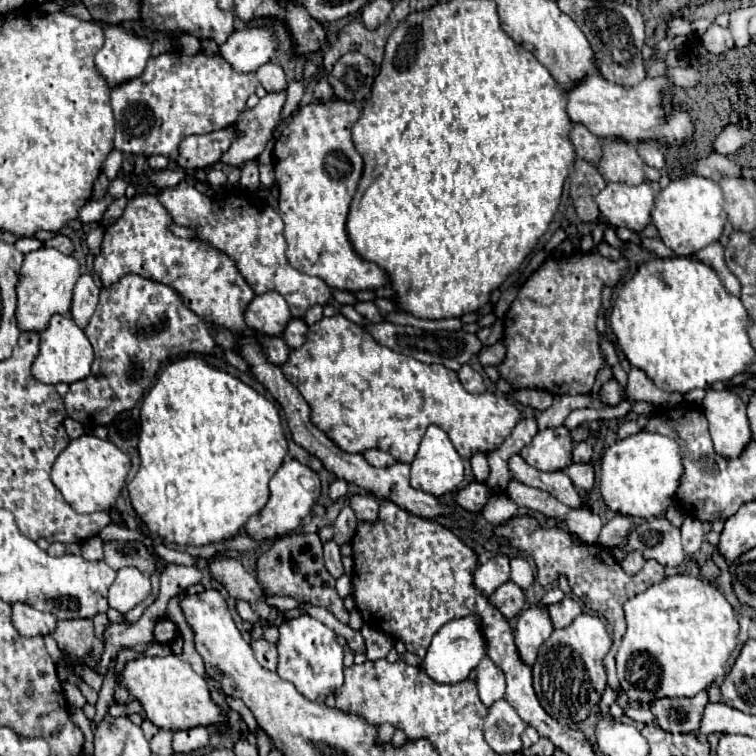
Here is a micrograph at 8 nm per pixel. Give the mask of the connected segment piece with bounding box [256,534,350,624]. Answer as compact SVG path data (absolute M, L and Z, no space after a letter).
M294 534L276 540L274 546L264 556L260 556L256 564L256 576L270 596L292 596L298 602L310 602L316 606L320 604L330 610L342 624L348 624L350 620L350 614L336 592L336 580L324 568L322 542L318 534Z

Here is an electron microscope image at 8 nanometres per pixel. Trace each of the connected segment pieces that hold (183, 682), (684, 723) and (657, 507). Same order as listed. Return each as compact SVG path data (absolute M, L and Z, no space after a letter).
M174 654L142 656L134 658L134 662L126 662L126 670L122 670L122 686L126 686L130 694L134 694L134 700L142 704L148 720L158 728L184 730L192 726L226 722L226 716L210 700L204 678L198 676L188 662L180 660Z
M706 690L692 698L658 698L648 704L658 726L666 732L696 734L700 730L702 714L708 704Z
M638 432L614 442L604 452L600 462L600 492L612 512L652 518L672 504L680 476L682 460L678 444L662 434Z

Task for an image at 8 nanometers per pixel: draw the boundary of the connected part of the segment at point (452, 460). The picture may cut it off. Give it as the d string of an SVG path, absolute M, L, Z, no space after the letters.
M430 426L420 442L420 450L412 462L412 474L410 474L410 484L414 488L420 488L432 496L442 496L448 492L458 490L458 486L464 480L464 466L462 458L458 456L454 444L450 442L450 436L440 428L440 426Z

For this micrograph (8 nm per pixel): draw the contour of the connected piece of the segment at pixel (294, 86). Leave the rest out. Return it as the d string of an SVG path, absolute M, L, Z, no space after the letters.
M292 80L288 84L288 98L286 98L286 106L282 110L282 118L290 116L298 106L300 106L300 100L302 100L302 94L304 94L304 84L300 80Z

